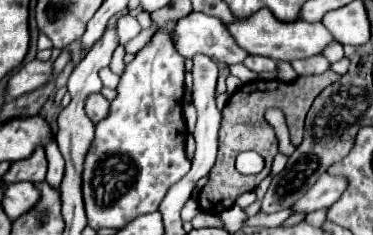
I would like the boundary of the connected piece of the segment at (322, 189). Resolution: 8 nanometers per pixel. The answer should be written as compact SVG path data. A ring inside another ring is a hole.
M324 173L308 191L304 197L300 197L292 205L292 213L312 213L318 209L328 209L332 203L338 201L342 191L346 189L344 177L334 177Z

